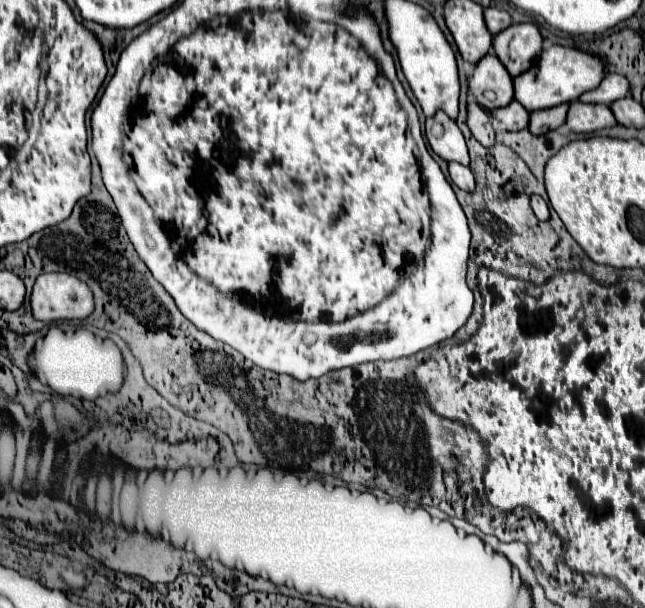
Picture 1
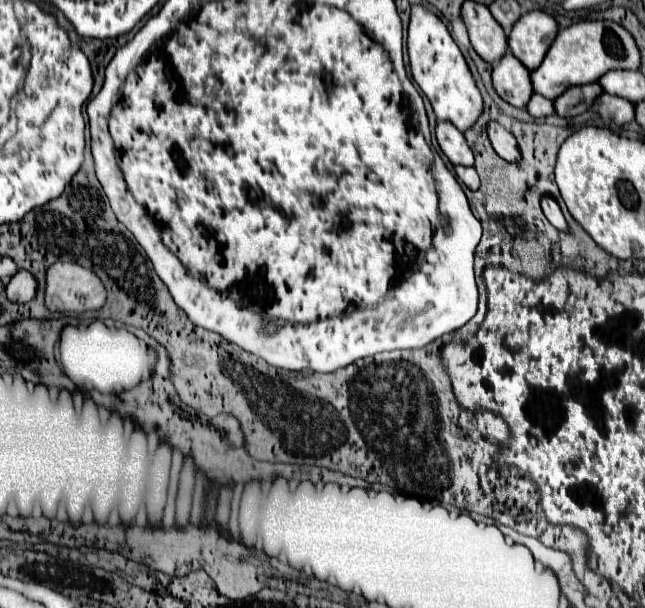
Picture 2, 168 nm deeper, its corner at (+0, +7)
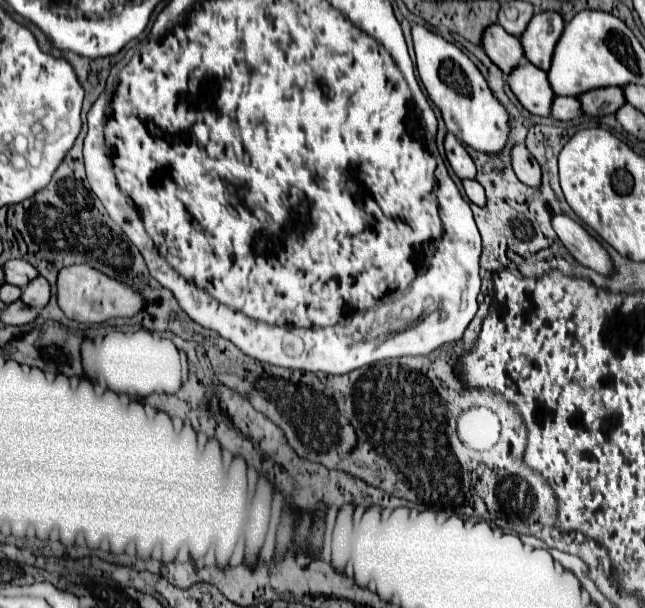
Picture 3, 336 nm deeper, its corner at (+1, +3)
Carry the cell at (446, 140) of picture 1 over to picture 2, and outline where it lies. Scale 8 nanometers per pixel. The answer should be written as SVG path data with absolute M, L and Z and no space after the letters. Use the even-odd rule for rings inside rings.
M437 122L435 128L435 136L439 142L439 148L443 150L443 154L449 158L451 164L461 164L461 166L473 166L473 152L463 136L463 132L459 132L457 128L453 128L451 122Z

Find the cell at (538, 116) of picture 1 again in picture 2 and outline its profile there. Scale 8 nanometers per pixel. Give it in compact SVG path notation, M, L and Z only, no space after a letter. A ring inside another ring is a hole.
M585 84L585 86L573 86L567 92L563 92L555 102L555 114L557 116L577 116L583 114L585 110L591 108L593 100L601 94L601 86L599 84Z

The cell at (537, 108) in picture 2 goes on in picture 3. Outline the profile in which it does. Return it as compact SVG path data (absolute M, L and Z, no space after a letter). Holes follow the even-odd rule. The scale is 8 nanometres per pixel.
M558 96L552 106L552 116L556 120L574 120L574 118L582 116L582 104L578 98Z

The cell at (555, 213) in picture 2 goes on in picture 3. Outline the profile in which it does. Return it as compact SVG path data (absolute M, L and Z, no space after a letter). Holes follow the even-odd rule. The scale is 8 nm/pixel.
M560 214L560 216L554 216L552 226L554 226L558 238L562 240L562 244L566 246L566 250L582 266L588 266L602 276L612 276L614 274L614 264L612 264L610 254L578 222Z

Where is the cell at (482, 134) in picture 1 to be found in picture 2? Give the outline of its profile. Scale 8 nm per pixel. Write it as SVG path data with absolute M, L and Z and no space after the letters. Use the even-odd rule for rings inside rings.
M491 120L487 124L487 136L491 140L491 146L495 148L495 152L509 160L509 162L517 162L517 158L521 158L519 154L519 148L517 148L517 140L513 138L513 134L509 130L505 130L499 122Z

